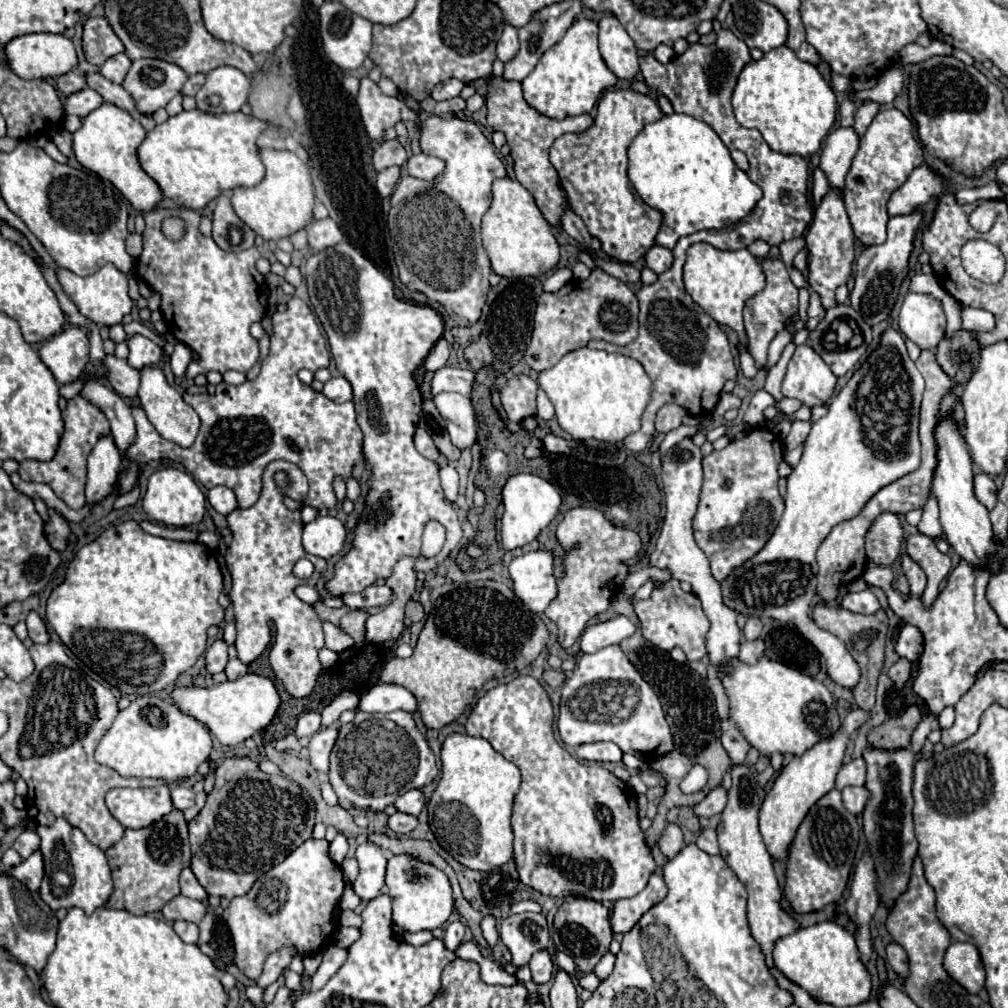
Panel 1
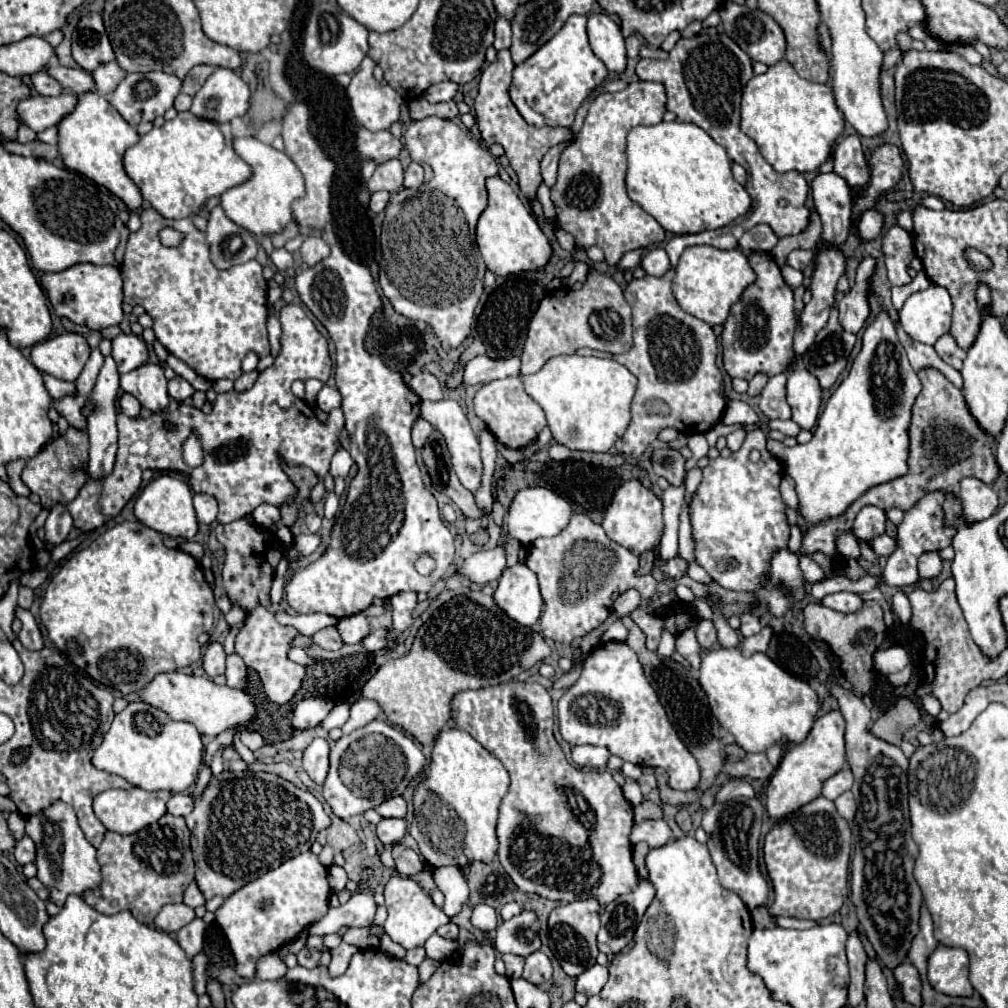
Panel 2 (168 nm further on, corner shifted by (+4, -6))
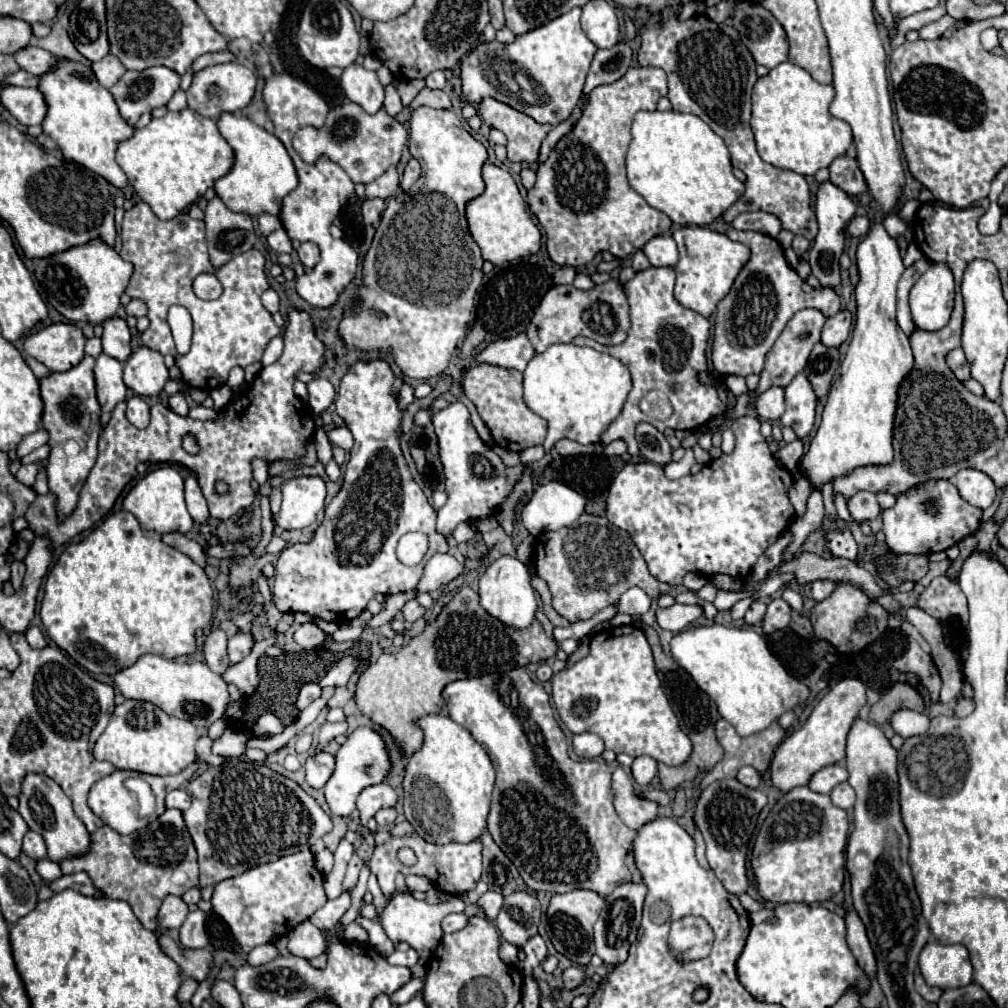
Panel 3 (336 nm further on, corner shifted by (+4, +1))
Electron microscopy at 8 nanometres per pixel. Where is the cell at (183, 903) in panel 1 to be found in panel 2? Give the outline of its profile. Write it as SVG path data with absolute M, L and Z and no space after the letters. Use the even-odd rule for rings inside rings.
M181 902L179 904L165 904L155 918L155 928L171 934L171 932L177 932L179 928L187 926L193 918L195 918L195 912L187 904L181 904Z

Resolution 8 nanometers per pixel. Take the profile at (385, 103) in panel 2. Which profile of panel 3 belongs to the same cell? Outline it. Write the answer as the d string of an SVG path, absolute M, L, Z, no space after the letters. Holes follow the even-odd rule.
M353 63L347 69L343 69L339 85L345 97L359 103L371 115L383 105L383 85L379 83L375 71L365 69L361 63Z

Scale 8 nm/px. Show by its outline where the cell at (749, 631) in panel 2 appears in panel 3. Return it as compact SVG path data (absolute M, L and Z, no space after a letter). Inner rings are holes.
M753 601L751 607L749 607L749 611L745 613L745 623L749 623L749 625L761 623L763 615L765 615L765 609L767 609L767 605L763 601Z

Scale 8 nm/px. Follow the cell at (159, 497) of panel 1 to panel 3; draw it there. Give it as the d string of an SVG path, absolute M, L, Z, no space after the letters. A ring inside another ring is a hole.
M165 465L161 469L151 471L141 481L137 481L131 491L123 499L123 509L133 513L135 519L143 529L157 531L157 533L187 533L193 527L193 519L187 511L183 499L183 477L173 469L172 465Z

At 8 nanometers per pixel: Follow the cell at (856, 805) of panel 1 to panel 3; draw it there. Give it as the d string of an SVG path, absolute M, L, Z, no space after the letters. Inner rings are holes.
M849 783L835 785L829 797L831 797L831 803L835 807L841 807L841 809L849 809L855 803L855 791L853 791L853 787Z

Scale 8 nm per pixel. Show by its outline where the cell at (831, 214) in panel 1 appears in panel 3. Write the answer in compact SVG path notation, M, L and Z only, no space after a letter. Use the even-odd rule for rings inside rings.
M803 309L803 311L795 313L795 315L789 319L787 327L783 329L783 333L779 335L779 339L775 341L775 345L773 345L771 351L767 353L765 367L763 367L763 371L761 371L761 375L759 375L759 377L761 377L759 387L749 393L749 397L751 397L751 407L755 407L757 397L759 397L763 391L767 391L769 387L787 387L787 385L793 381L793 377L805 369L813 345L819 343L819 335L821 335L823 325L825 325L825 317L823 317L821 311L815 311L815 309Z

